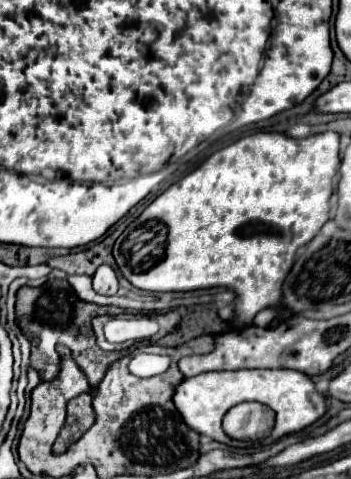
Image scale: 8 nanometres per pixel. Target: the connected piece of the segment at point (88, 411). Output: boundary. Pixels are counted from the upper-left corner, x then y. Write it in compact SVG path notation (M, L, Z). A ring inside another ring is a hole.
M75 397L73 403L67 405L67 421L53 443L53 453L63 453L71 443L75 443L95 421L95 413L91 407L91 397Z

